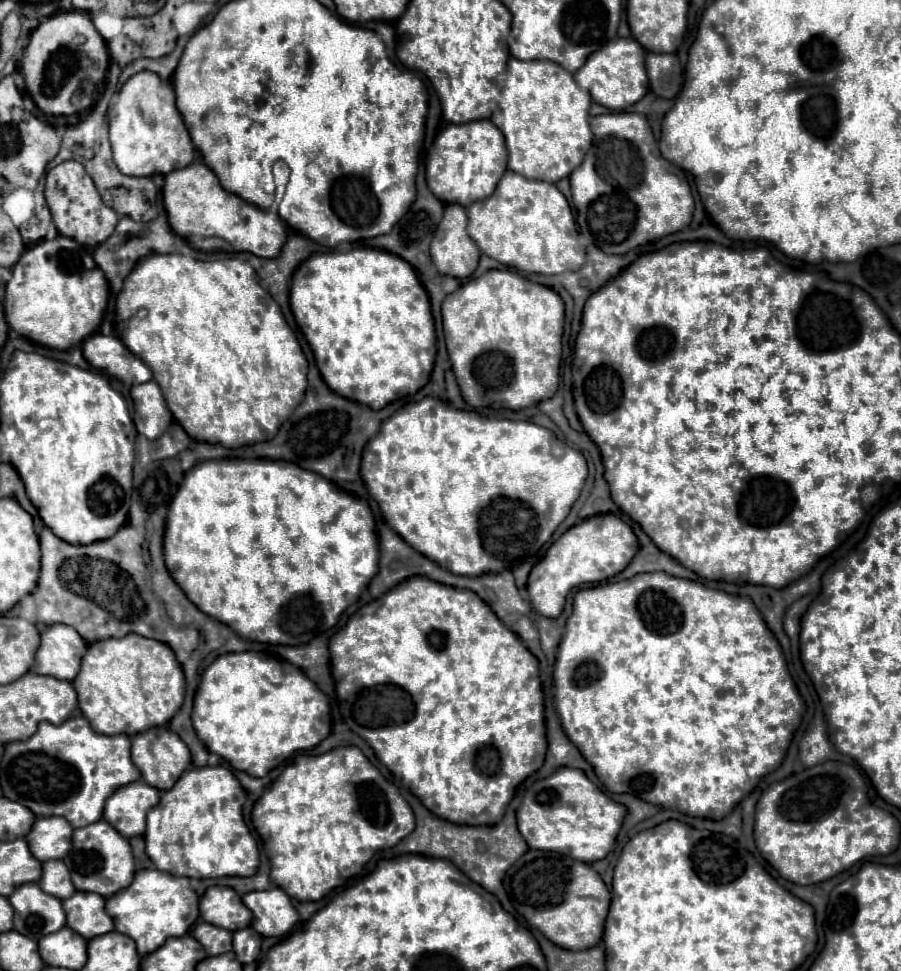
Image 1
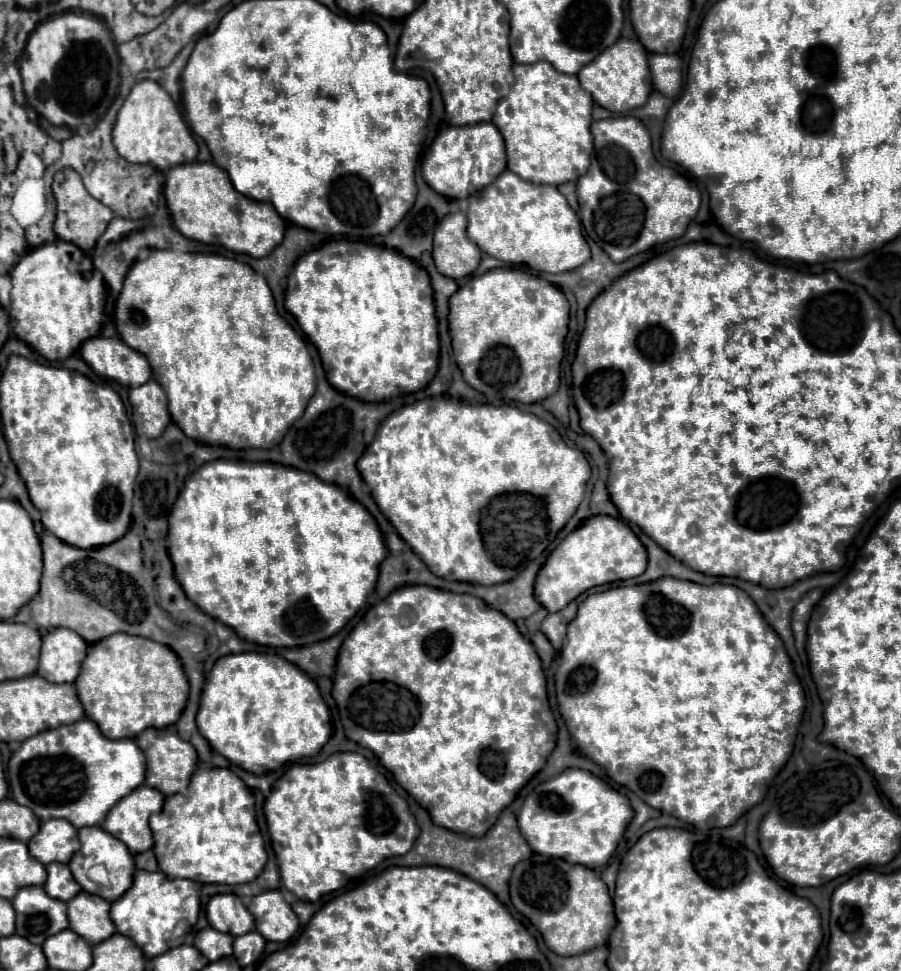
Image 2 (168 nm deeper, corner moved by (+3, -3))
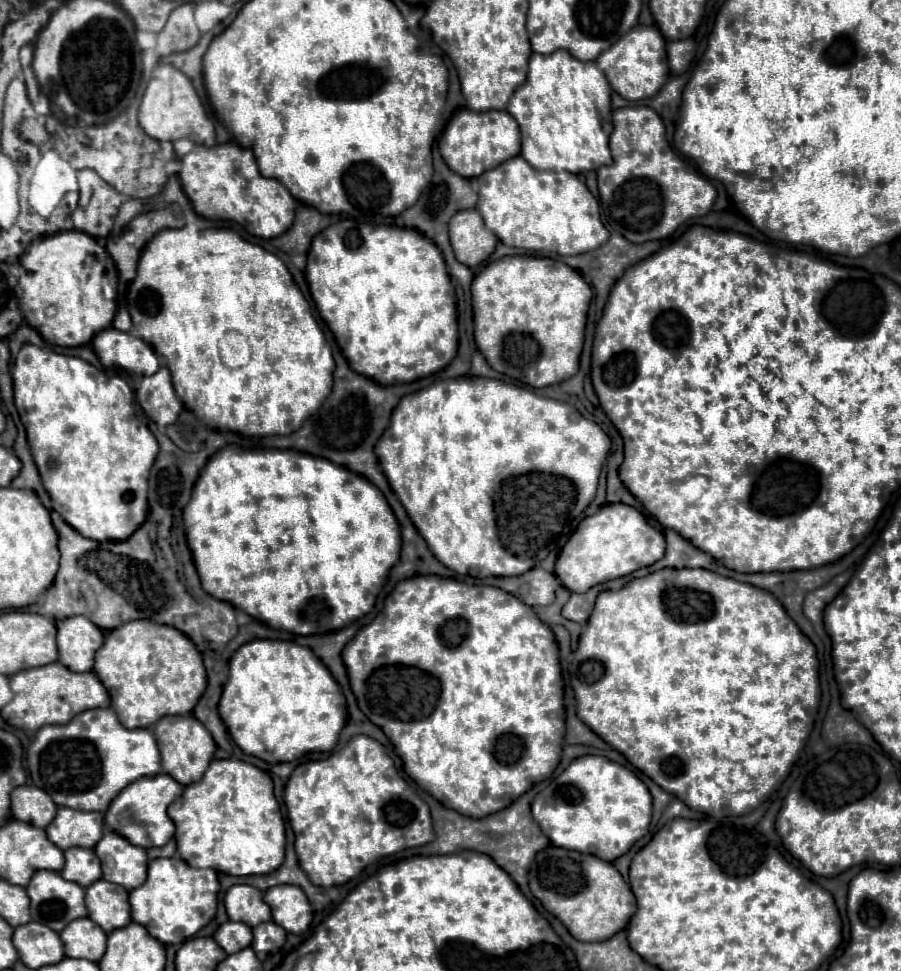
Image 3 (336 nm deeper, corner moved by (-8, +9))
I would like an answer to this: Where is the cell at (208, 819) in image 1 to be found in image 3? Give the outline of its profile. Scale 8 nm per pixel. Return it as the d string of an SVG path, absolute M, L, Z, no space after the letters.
M214 760L210 762L202 780L184 788L184 794L168 806L168 816L176 824L178 854L194 868L212 868L232 876L270 874L284 862L286 830L280 806L274 798L274 784L268 772L242 760Z

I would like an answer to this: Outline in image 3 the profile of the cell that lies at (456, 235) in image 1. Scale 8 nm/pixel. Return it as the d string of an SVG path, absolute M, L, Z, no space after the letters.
M476 208L460 210L450 220L450 244L458 262L476 268L494 252L498 238L484 228Z

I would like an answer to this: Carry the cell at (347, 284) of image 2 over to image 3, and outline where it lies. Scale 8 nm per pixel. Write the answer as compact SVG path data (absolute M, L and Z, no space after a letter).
M344 220L318 232L306 264L306 280L320 318L334 332L352 370L378 382L400 384L430 376L450 364L458 350L456 298L438 246L422 232Z

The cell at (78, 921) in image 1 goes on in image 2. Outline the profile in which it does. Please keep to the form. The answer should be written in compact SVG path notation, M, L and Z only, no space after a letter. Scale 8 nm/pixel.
M79 892L71 902L67 902L67 914L71 930L83 936L89 944L99 944L111 934L115 934L115 924L109 918L111 904L95 894Z

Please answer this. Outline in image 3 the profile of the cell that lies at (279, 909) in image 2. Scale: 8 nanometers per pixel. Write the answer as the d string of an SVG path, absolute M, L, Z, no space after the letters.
M272 886L264 892L264 902L272 910L272 920L286 932L302 934L312 922L312 906L298 886Z

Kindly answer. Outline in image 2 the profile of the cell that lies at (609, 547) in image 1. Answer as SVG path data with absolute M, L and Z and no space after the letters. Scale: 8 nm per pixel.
M591 516L549 554L535 582L535 596L549 612L557 612L585 590L641 576L645 568L645 546L625 522L611 516Z

